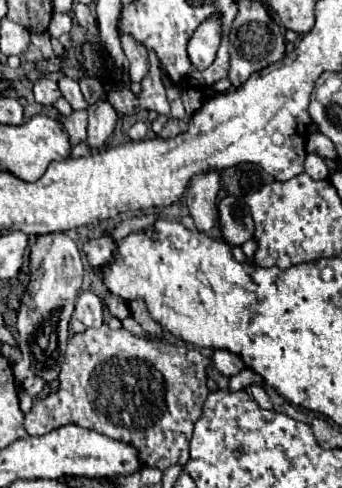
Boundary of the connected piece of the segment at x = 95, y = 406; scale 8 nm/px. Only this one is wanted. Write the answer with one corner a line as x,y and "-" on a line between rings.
106,324
100,328
88,328
82,334
74,334
68,340
68,350
60,366
60,386
56,392
48,394
44,400
34,402
32,410
24,418
24,430
30,436
48,434
60,426
76,424
112,440
132,444
138,450
138,458
144,466
168,468
174,464
186,464
190,458
190,438
194,422
200,418
198,406
202,406
207,395
206,368
212,360
198,350
174,346
162,338
136,336
126,328
110,330

